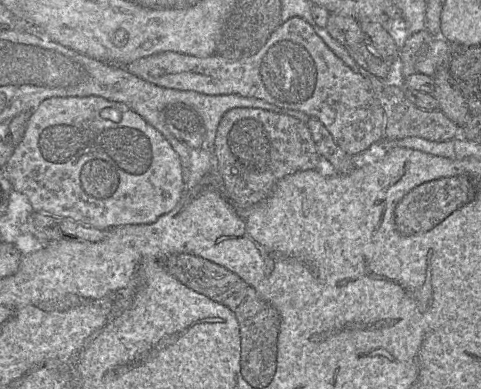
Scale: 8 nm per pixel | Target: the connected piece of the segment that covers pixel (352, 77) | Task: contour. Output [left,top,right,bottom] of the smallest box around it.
[124,17,385,155]

